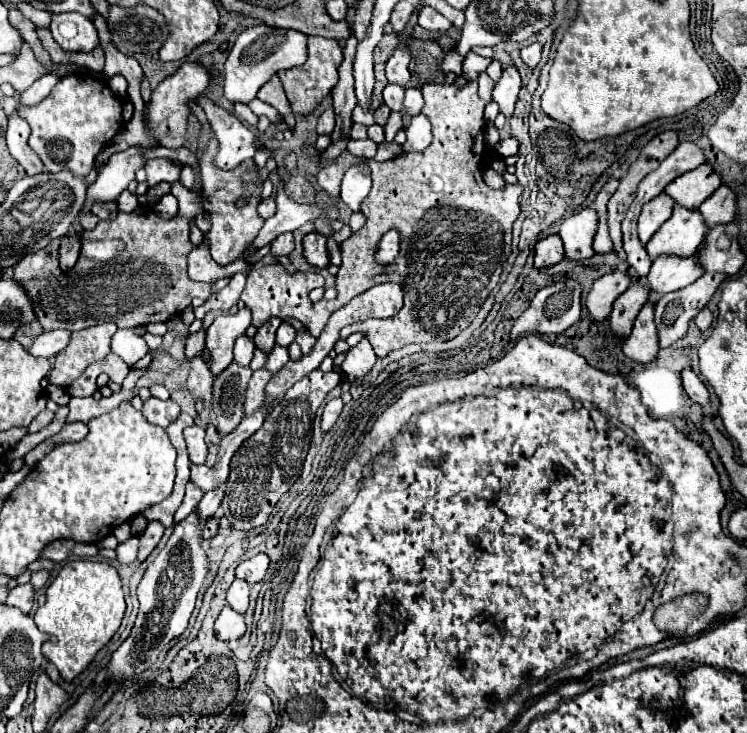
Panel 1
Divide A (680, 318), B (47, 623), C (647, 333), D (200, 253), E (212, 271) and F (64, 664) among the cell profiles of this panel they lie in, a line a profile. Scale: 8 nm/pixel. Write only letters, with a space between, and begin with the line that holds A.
A
B F
C
D E

